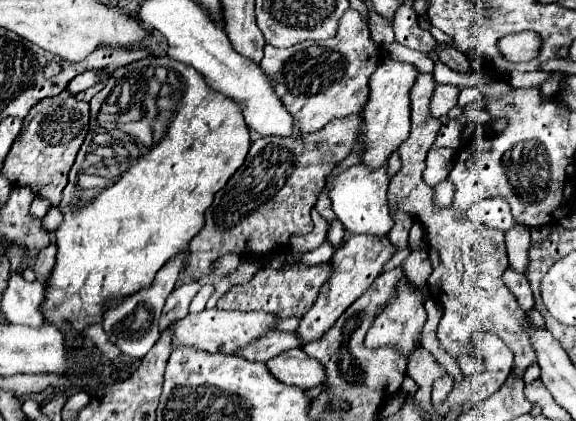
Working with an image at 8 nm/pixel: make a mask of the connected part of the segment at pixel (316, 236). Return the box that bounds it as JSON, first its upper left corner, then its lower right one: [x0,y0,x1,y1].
[289,208,325,254]

